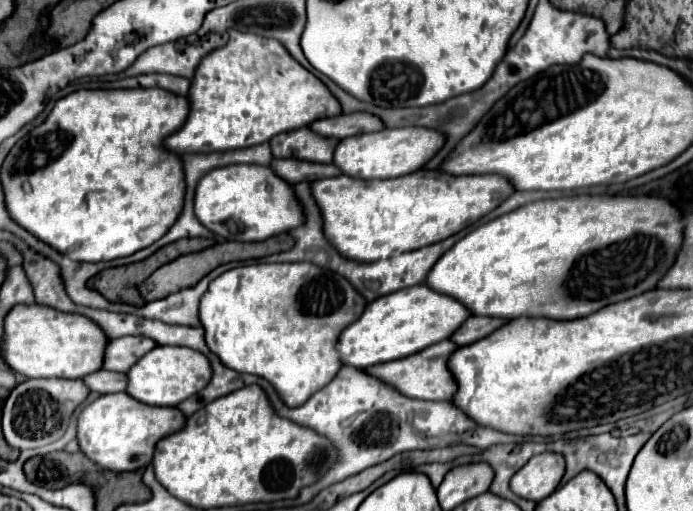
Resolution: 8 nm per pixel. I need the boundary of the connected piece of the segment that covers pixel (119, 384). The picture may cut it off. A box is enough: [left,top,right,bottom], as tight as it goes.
[84,371,128,395]

